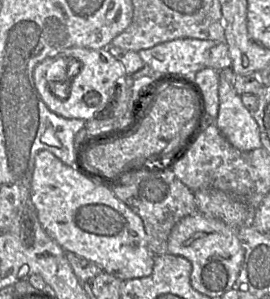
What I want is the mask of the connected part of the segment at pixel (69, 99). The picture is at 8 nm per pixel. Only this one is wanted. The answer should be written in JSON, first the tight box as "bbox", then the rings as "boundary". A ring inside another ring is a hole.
{"bbox":[33,47,126,122],"boundary":[[[73,47],[68,48],[61,51],[54,58],[46,58],[41,63],[39,63],[33,72],[33,79],[35,87],[45,105],[55,114],[67,118],[67,119],[82,119],[85,122],[91,120],[93,118],[100,118],[100,116],[104,116],[108,111],[112,104],[112,89],[117,82],[117,80],[126,75],[124,66],[120,61],[114,58],[108,51],[107,48],[102,49],[88,49],[88,48],[80,48]],[[63,58],[69,60],[66,64],[61,65],[59,70],[53,69],[51,76],[49,77],[47,73],[39,74],[40,70],[52,65],[57,59]],[[79,61],[77,68],[73,67],[74,76],[71,76],[68,71],[68,65],[72,62]],[[49,82],[55,83],[56,86],[63,85],[63,92],[66,92],[65,84],[69,83],[69,93],[62,93],[61,90],[56,89],[54,85],[52,85],[53,93],[50,90]]]}

